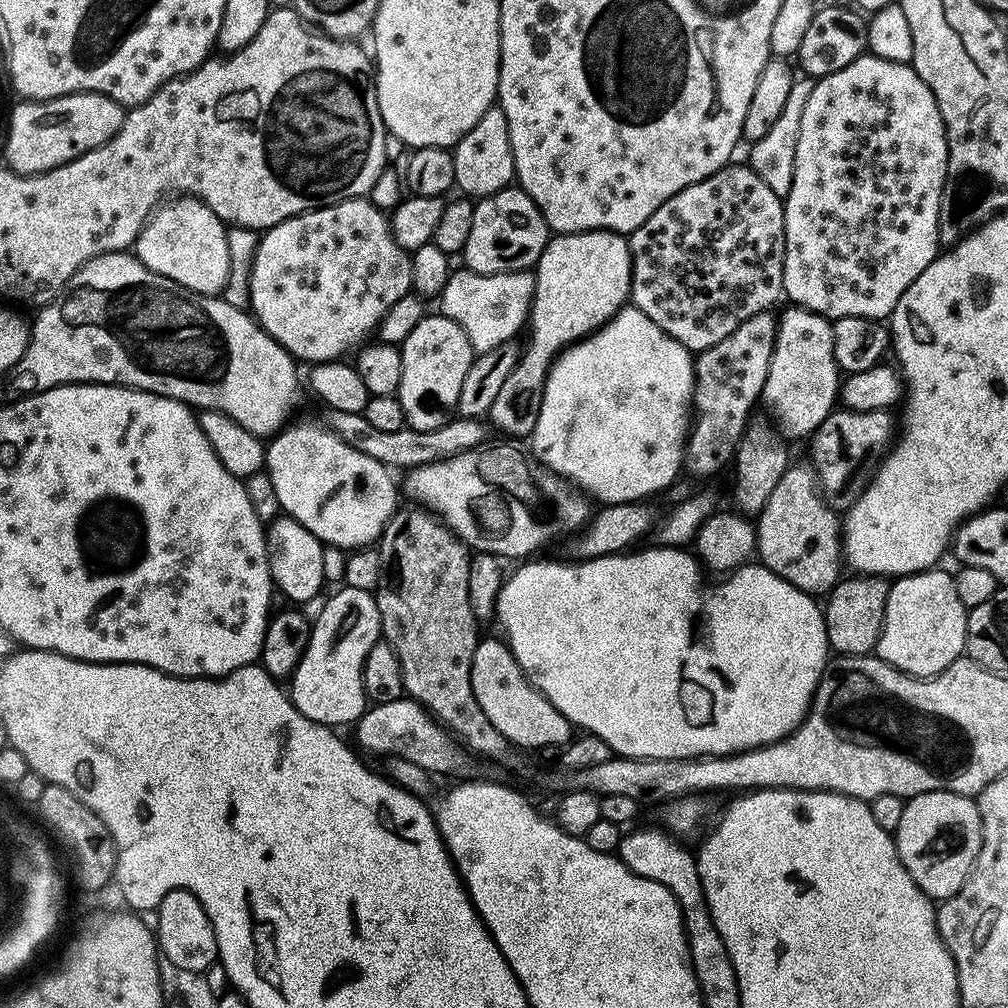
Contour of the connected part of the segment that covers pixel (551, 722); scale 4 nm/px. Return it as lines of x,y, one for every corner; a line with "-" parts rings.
477,639
474,658
470,662
470,686
474,690
474,698
478,702
478,706
482,706
482,710
494,726
494,730
498,730
498,734
506,737
508,743
517,749
531,748
531,750
537,750
542,746
554,746
555,744
564,746
573,739
574,725
532,685
528,680
528,675
520,669
514,654
508,649
508,645
503,639

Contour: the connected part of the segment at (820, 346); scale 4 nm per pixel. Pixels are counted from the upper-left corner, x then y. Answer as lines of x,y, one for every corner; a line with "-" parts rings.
788,306
788,309
784,313
779,313
776,326
776,341
774,342
774,350
770,358
770,370
764,383
764,395
762,397
762,404
765,404
772,411
770,416
779,431
779,435
788,442
791,442
791,440
800,440
803,436
804,439
811,437
812,433
816,431
816,428
822,426
824,419
837,407
841,383
842,373
838,365
834,362
834,330
832,329
832,321
827,316
819,316
818,313
812,312
808,308
798,308
795,306

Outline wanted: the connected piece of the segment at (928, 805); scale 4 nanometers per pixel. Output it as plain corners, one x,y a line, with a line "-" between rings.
923,792
911,797
902,810
902,822
898,822
898,830
894,834
896,849
914,882
929,898
936,902
949,900
966,882
972,867
980,853
982,838
982,822
980,821
980,805
971,796
954,794
953,792

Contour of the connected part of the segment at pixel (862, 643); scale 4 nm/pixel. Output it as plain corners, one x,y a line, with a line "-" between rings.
848,574
827,593
822,604
826,638
829,649
837,657
875,653
876,643
884,625
889,587
889,581
883,576

